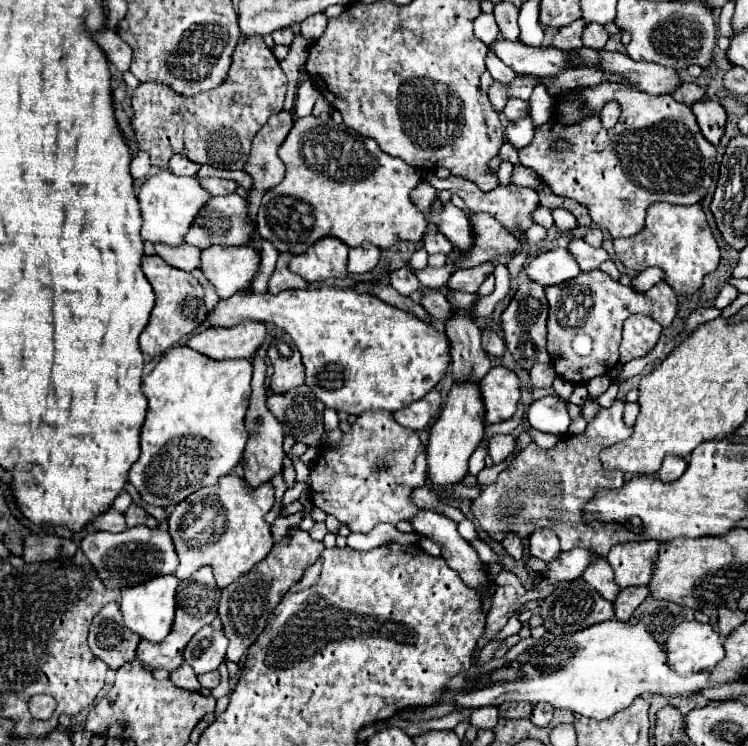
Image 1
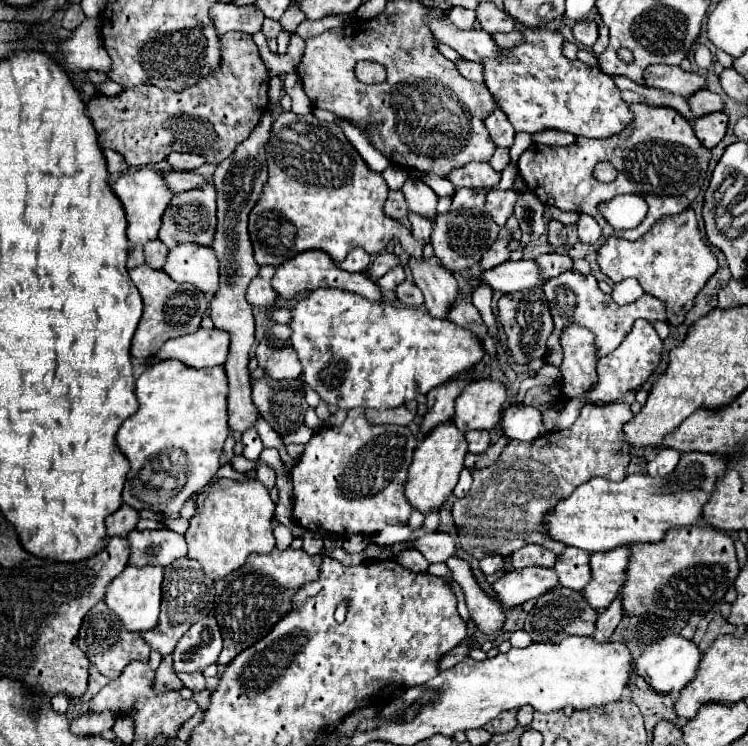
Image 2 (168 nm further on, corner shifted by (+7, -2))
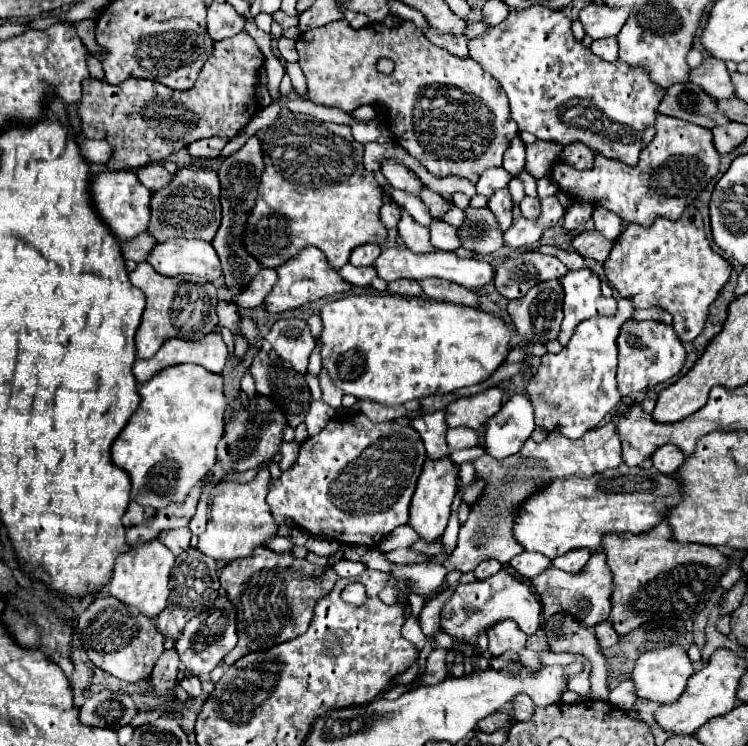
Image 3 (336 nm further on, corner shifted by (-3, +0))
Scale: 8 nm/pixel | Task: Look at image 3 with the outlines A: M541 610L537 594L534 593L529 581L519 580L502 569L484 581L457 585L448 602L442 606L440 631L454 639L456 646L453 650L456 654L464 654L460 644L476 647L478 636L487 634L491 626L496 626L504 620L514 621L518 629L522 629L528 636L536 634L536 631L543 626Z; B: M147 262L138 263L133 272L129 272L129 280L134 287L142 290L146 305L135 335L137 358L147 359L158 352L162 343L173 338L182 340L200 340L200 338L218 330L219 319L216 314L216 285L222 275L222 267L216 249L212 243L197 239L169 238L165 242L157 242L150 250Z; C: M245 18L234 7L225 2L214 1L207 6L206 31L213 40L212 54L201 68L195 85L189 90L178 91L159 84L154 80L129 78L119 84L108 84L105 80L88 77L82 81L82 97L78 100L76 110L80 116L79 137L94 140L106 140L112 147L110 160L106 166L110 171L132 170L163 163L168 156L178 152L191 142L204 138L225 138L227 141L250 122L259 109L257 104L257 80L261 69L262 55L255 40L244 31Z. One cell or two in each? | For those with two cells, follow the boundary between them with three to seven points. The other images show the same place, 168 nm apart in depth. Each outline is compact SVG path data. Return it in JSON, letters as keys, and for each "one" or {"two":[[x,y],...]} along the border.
{"A":"one","B":{"two":[[147,263],[164,275],[192,274],[214,284]]},"C":{"two":[[243,31],[228,37],[213,42]]}}

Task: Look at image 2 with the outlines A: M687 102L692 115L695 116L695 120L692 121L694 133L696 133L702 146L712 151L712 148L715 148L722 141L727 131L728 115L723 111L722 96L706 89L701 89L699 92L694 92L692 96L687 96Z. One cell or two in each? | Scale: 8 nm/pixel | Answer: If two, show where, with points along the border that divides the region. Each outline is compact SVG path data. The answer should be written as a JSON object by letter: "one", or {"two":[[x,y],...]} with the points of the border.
{"A":{"two":[[722,111],[710,111],[695,118]]}}

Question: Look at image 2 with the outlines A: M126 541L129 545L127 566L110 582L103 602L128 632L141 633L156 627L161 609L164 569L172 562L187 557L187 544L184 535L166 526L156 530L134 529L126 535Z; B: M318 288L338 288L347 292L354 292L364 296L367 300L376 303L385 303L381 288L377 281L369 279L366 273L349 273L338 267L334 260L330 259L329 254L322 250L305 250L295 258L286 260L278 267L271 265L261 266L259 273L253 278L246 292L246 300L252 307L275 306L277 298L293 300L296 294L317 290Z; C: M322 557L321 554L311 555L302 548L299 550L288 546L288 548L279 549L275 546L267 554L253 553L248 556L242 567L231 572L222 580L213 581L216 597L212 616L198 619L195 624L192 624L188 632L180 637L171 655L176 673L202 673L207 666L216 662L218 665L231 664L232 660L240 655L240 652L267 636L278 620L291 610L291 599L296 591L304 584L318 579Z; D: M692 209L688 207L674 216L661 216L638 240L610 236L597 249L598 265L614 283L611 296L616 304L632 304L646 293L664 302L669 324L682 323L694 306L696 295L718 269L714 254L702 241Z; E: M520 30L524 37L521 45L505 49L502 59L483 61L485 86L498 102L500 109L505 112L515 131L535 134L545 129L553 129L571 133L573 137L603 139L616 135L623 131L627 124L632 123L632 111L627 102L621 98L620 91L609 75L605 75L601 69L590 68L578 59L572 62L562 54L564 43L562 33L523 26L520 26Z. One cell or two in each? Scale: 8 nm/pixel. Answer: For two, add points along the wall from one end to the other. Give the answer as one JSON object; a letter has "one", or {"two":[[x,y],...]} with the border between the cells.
{"A":{"two":[[127,565],[142,567],[154,564],[159,565],[163,569]]},"B":{"two":[[276,267],[270,282],[279,296]]},"C":{"two":[[212,615],[218,625],[222,638],[221,652],[217,661]]},"D":{"two":[[614,283],[631,277],[645,292]]},"E":"one"}

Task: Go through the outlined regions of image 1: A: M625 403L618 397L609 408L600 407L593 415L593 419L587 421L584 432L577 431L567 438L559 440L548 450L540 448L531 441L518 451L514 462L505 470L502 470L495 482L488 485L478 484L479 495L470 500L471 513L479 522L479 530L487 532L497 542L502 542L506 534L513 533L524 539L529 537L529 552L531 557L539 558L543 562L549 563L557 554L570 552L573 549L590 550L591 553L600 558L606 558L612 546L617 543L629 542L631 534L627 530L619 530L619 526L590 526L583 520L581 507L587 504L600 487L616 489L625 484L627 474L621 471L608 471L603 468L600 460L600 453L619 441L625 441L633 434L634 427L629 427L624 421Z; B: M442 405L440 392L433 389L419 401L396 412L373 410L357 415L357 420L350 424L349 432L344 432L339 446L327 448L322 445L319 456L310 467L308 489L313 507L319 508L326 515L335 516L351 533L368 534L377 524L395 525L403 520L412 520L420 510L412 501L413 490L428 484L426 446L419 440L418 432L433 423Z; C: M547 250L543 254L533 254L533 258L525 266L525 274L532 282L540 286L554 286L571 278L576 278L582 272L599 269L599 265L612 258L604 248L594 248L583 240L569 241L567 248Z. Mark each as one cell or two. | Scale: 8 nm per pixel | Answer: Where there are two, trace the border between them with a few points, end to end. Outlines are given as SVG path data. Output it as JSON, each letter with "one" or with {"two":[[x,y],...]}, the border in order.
{"A":{"two":[[529,537],[535,530],[547,528],[559,540],[560,550]]},"B":{"two":[[392,413],[391,416],[401,425],[414,429],[417,432]]},"C":{"two":[[566,248],[574,260],[582,271]]}}

